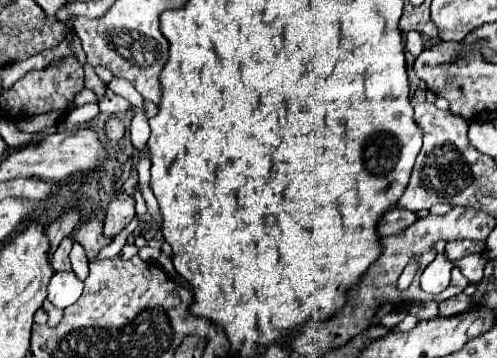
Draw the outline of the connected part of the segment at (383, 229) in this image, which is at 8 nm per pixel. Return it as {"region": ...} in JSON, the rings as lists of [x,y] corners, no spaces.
{"region":[[[392,208],[392,210],[386,210],[386,214],[382,214],[376,230],[378,230],[380,236],[390,236],[390,234],[398,234],[400,230],[412,226],[412,222],[416,222],[414,212]]]}

